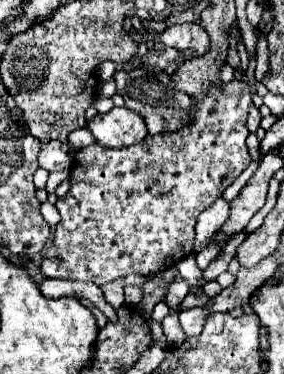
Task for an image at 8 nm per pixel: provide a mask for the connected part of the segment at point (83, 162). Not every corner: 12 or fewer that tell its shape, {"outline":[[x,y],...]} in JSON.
{"outline":[[245,82],[177,132],[75,152],[41,270],[97,286],[193,252],[249,166]]}

